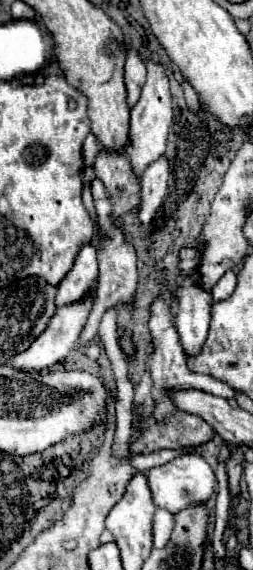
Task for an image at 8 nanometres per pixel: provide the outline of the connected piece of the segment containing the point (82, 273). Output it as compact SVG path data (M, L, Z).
M88 243L80 249L72 271L58 285L56 307L68 305L68 301L80 301L80 297L84 297L84 293L88 293L88 289L96 287L96 281L98 281L96 249L92 243Z

